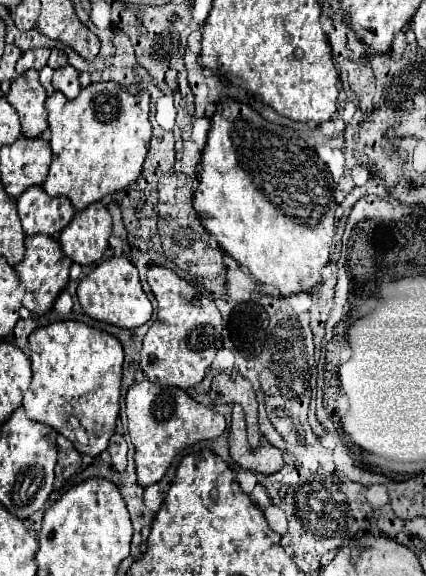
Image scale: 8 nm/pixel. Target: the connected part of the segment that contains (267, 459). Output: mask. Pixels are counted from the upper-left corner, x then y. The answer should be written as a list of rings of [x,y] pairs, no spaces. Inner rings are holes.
[[[234,405],[234,411],[232,411],[228,445],[230,445],[232,459],[248,471],[272,475],[284,467],[282,451],[278,447],[260,445],[258,449],[250,449],[250,445],[246,441],[246,423],[244,423],[244,413],[242,413],[240,405]]]

